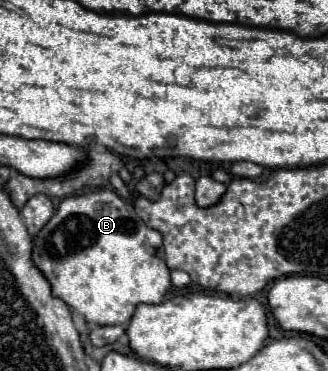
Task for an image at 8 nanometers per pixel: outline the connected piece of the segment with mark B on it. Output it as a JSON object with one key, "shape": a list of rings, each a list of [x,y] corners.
{"shape":[[[111,188],[85,192],[81,196],[65,198],[53,218],[33,238],[33,262],[49,280],[53,294],[65,300],[91,324],[127,324],[137,304],[159,304],[171,288],[171,270],[165,264],[163,236],[149,228],[133,210],[129,200],[117,196]]]}

